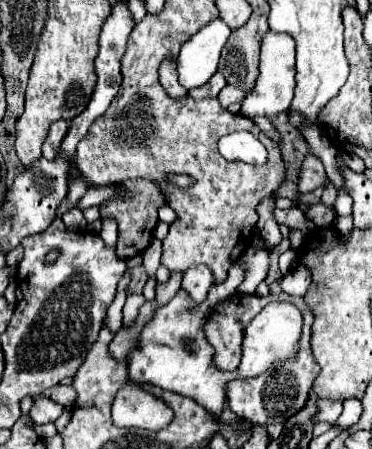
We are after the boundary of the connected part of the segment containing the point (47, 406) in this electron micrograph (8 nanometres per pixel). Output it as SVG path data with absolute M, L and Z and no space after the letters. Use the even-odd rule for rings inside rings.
M37 396L29 416L33 418L35 424L47 424L47 422L55 422L61 416L61 412L63 412L61 404L53 402L49 396Z

